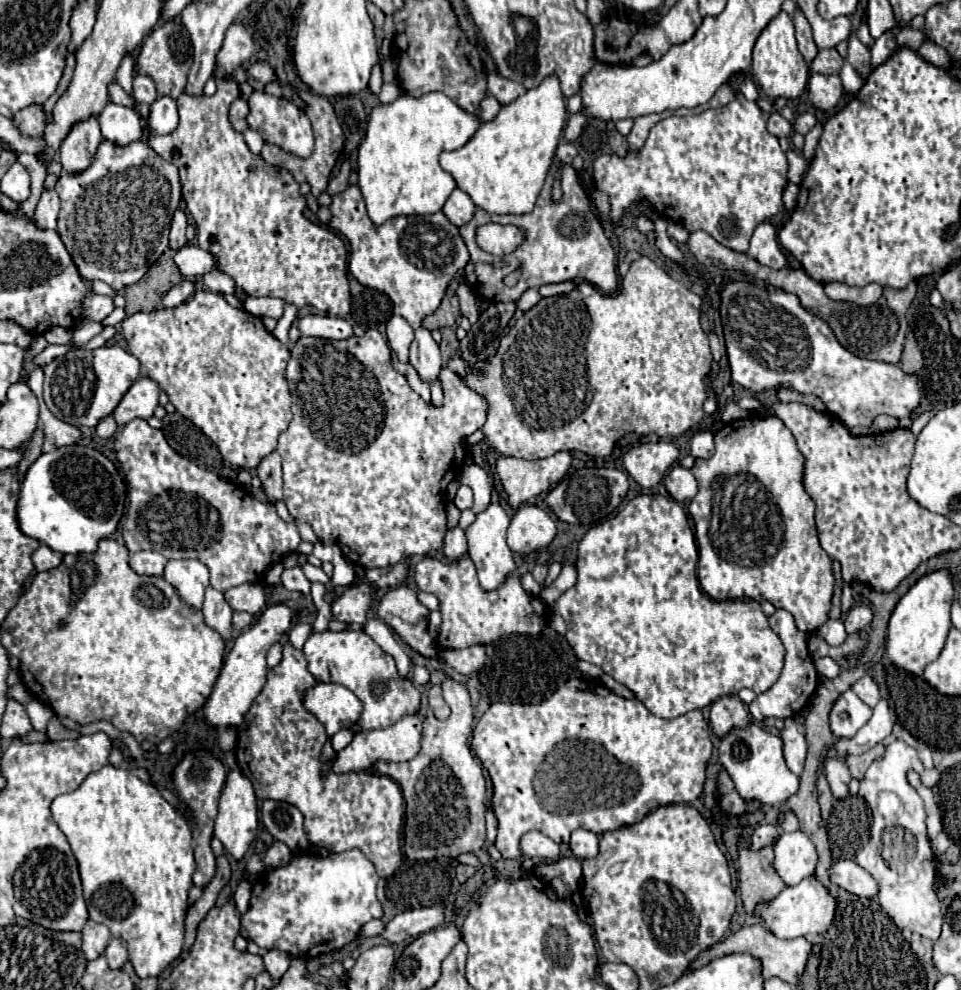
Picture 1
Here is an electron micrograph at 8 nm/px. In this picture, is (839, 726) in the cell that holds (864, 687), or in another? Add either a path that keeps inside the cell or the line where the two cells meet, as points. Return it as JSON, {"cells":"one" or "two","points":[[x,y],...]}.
{"cells":"two","points":[[851,689],[872,709]]}

